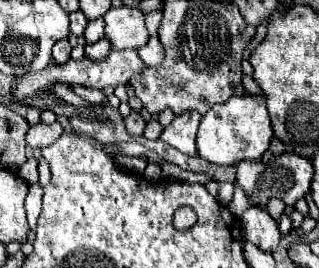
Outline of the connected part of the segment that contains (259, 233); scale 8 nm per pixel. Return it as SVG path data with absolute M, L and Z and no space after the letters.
M249 206L241 216L241 226L245 238L257 248L267 252L277 248L281 232L277 228L277 220L273 220L263 206Z

